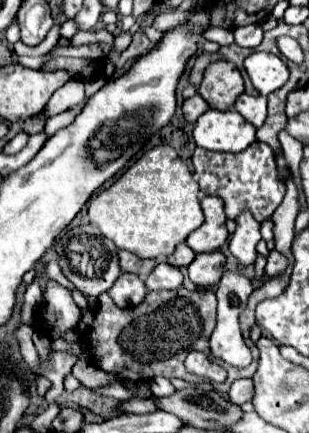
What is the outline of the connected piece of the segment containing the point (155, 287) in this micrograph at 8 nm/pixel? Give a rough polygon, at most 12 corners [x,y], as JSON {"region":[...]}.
{"region":[[161,261],[147,277],[151,291],[179,289],[183,275]]}

